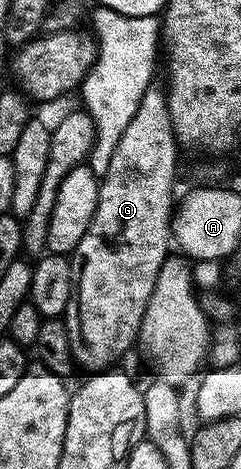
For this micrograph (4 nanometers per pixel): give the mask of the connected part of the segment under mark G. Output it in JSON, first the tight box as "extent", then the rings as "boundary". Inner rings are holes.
{"extent":[65,87,177,371],"boundary":[[[150,87],[144,91],[136,114],[125,127],[124,137],[117,143],[108,171],[99,183],[99,205],[91,225],[85,231],[81,243],[77,243],[70,258],[73,271],[73,291],[65,314],[69,335],[71,360],[86,371],[107,371],[114,361],[119,361],[136,344],[139,328],[145,315],[145,307],[153,295],[157,283],[157,271],[169,255],[167,244],[172,244],[171,218],[173,200],[171,188],[175,185],[175,153],[177,142],[168,117],[167,99],[159,88]]]}

